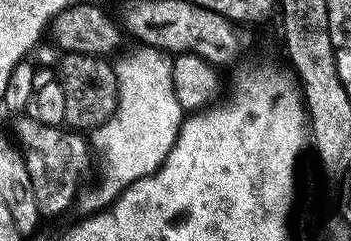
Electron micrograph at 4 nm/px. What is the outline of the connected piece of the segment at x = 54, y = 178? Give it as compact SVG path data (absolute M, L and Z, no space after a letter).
M31 115L25 118L19 125L19 137L24 143L24 150L35 153L30 155L26 168L33 184L38 211L45 219L57 217L72 205L81 176L87 171L83 166L83 146L88 144L88 140L71 131L66 132L66 137L61 137L60 128L46 126Z

